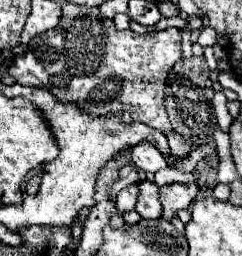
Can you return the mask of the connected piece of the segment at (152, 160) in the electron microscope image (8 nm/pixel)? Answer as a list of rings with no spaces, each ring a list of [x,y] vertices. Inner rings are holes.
[[[141,141],[137,143],[135,147],[131,147],[131,159],[135,161],[135,165],[141,169],[141,171],[147,171],[147,173],[155,173],[159,169],[165,169],[167,167],[167,161],[165,157],[159,153],[159,149],[149,143],[149,141]]]

